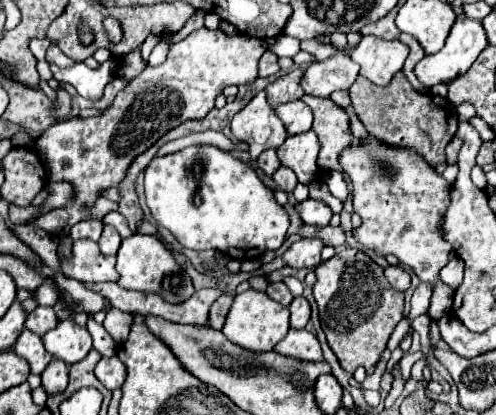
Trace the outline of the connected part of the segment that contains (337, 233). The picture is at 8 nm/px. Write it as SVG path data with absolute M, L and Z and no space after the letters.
M287 203L283 205L283 208L285 208L290 217L289 235L301 234L303 238L319 238L325 246L334 248L344 244L346 237L343 236L343 230L340 226L327 225L326 227L321 227L301 224L299 216L297 216L296 210L292 205Z

